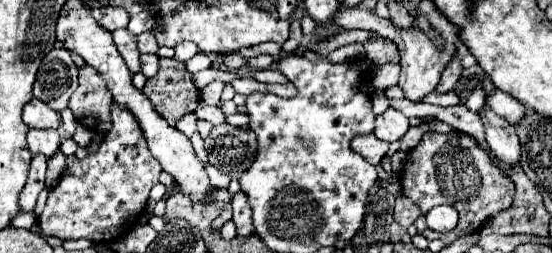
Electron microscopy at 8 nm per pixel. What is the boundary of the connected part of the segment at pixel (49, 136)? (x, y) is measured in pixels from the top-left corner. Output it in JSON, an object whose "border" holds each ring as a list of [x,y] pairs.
{"border":[[[29,127],[27,143],[29,143],[31,153],[43,153],[43,155],[51,157],[59,149],[61,139],[59,139],[59,133],[55,129],[33,129],[33,127]]]}

